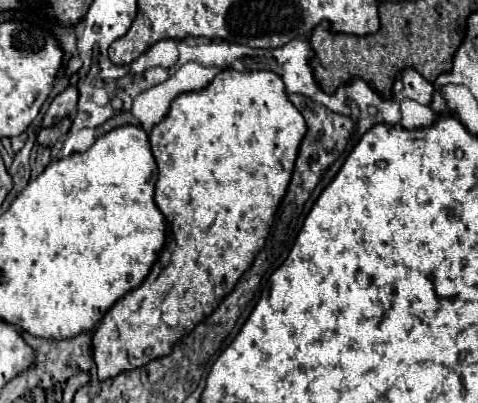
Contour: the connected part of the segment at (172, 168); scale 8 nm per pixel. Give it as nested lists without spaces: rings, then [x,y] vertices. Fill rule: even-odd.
[[[224,69],[206,89],[182,93],[172,101],[168,115],[148,135],[158,165],[154,201],[170,223],[172,249],[162,249],[142,285],[118,299],[96,327],[92,335],[92,357],[100,381],[170,355],[174,343],[208,317],[236,287],[266,243],[274,213],[290,183],[302,137],[304,117],[292,107],[282,79],[272,71],[238,73]]]

